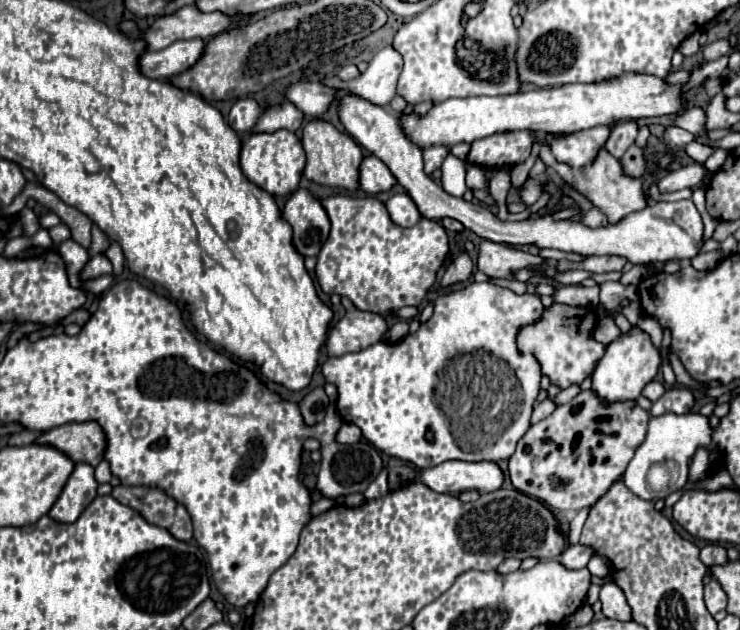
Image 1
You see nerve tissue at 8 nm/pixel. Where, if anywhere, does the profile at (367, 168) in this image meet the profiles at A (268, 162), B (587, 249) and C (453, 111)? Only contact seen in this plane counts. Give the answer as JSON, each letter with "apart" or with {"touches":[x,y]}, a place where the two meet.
{"A":"apart","B":{"touches":[386,166]},"C":"apart"}

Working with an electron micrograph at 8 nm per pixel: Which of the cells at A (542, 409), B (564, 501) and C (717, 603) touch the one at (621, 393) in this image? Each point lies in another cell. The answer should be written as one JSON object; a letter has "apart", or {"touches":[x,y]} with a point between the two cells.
{"A":"apart","B":{"touches":[605,402]},"C":"apart"}

